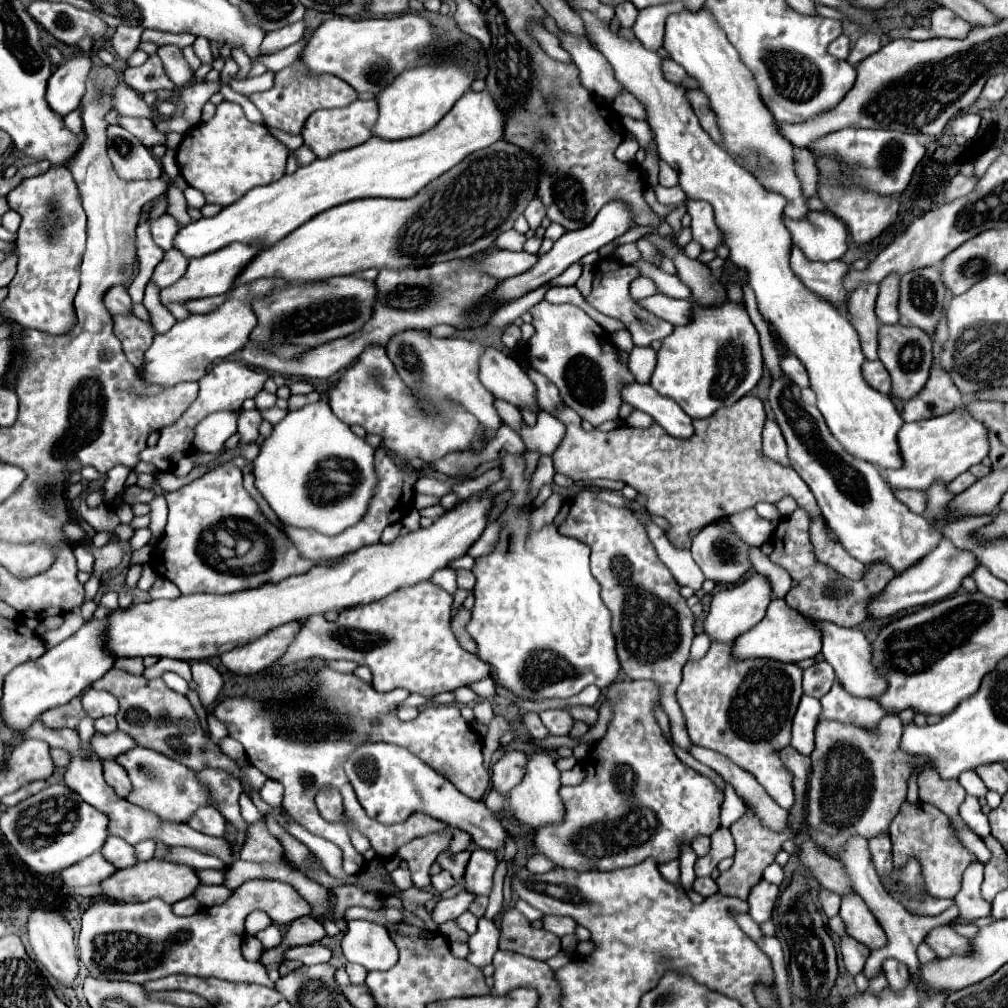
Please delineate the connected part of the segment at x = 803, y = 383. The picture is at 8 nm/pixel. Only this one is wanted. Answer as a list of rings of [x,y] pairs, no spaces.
[[[784,356],[782,358],[782,370],[784,370],[784,374],[788,374],[790,378],[792,378],[792,382],[796,382],[800,388],[806,388],[806,386],[810,386],[810,382],[808,382],[808,372],[804,370],[804,364],[800,362],[800,360],[796,360],[796,356]]]

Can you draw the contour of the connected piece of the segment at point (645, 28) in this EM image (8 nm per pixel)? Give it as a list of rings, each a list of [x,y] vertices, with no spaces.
[[[678,4],[642,8],[632,26],[632,32],[644,44],[644,48],[658,50],[658,48],[662,48],[662,40],[664,40],[666,18],[670,14],[678,14],[678,12],[682,12],[682,8]]]

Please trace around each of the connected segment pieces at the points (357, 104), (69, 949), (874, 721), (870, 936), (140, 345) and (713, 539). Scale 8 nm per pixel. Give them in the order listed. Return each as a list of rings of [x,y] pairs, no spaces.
[[[376,98],[370,100],[354,100],[350,106],[344,108],[332,108],[332,110],[318,110],[308,118],[304,124],[302,136],[304,144],[316,154],[316,158],[328,158],[330,154],[346,148],[354,148],[358,144],[364,144],[368,138],[372,138],[372,128],[378,118],[378,102]]]
[[[34,908],[28,916],[28,938],[36,954],[36,960],[42,962],[56,980],[60,980],[62,984],[72,984],[76,980],[78,958],[76,958],[76,946],[74,946],[74,930],[62,912]]]
[[[836,682],[832,690],[820,698],[820,702],[822,702],[820,720],[836,720],[866,730],[876,730],[878,722],[886,716],[886,710],[876,700],[856,698],[848,694],[840,686],[840,682]]]
[[[858,894],[842,896],[840,916],[848,924],[848,932],[852,938],[862,942],[870,950],[884,946],[884,930],[880,930],[880,924],[876,922],[876,918],[872,918],[872,912]]]
[[[114,316],[114,332],[122,342],[122,350],[128,358],[128,362],[134,368],[142,368],[144,352],[154,340],[154,328],[150,322],[142,322],[136,316],[134,318],[116,318]]]
[[[710,524],[694,534],[692,558],[706,578],[722,584],[738,582],[752,568],[748,560],[750,546],[736,532]]]

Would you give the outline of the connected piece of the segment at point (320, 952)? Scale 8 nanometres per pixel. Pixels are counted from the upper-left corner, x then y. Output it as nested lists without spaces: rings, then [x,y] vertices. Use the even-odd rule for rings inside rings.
[[[312,944],[312,946],[298,946],[296,950],[288,950],[288,956],[286,956],[286,960],[300,960],[300,962],[306,964],[306,966],[322,964],[322,962],[328,962],[330,958],[332,958],[330,948],[320,946],[320,944]]]

